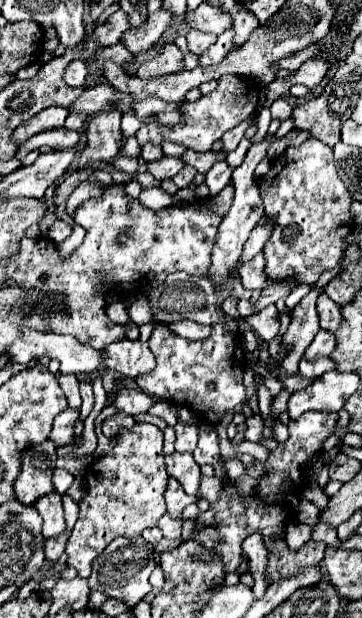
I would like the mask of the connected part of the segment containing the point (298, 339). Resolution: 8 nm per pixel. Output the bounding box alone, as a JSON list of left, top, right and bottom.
[284,287,324,373]

